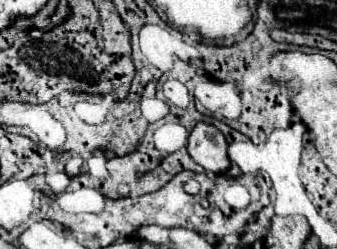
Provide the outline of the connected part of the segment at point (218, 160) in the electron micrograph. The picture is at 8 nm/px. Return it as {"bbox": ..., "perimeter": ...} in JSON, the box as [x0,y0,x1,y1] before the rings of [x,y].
{"bbox":[187,131,231,175],"perimeter":[[[217,131],[217,141],[189,141],[187,149],[193,161],[205,171],[221,175],[231,167],[231,161],[227,157],[227,141],[221,131]]]}

